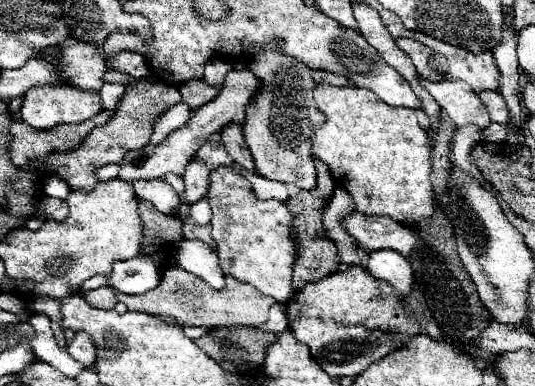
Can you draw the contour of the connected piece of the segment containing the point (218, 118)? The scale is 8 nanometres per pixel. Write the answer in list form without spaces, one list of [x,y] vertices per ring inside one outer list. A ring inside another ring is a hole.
[[[245,69],[245,71],[229,71],[225,75],[225,83],[223,83],[223,89],[219,91],[219,95],[215,99],[211,99],[209,103],[205,103],[203,107],[199,107],[193,113],[191,123],[187,123],[187,125],[179,127],[177,131],[173,131],[155,149],[143,147],[139,151],[127,153],[127,157],[121,163],[119,177],[127,179],[127,181],[137,181],[137,179],[163,179],[167,173],[183,175],[183,169],[187,167],[187,163],[191,161],[191,157],[195,155],[195,151],[209,139],[209,135],[213,135],[219,129],[223,129],[223,125],[227,121],[243,123],[245,107],[251,101],[251,97],[255,95],[257,89],[259,89],[259,79],[255,79],[255,75],[249,69]]]

